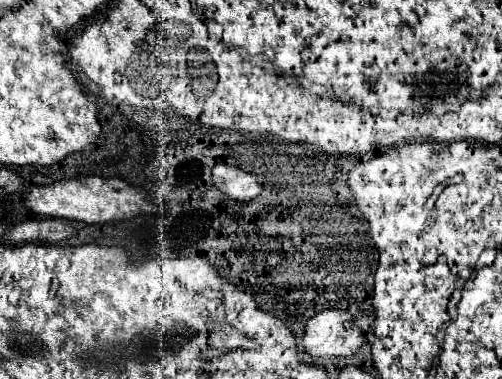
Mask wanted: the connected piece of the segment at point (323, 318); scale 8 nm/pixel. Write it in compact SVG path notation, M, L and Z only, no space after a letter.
M325 309L325 311L317 313L313 319L309 319L307 331L303 337L305 353L309 353L313 357L349 357L349 355L357 353L363 345L363 339L365 339L363 331L359 327L345 329L343 327L345 319L349 319L349 315L341 309Z

